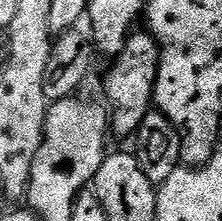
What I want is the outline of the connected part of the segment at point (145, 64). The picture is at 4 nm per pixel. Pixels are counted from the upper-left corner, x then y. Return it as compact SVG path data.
M139 31L127 37L122 52L114 57L115 65L107 72L106 103L113 109L109 116L109 128L114 135L116 132L117 135L127 138L134 137L145 114L152 111L155 80L159 76L160 46L150 32Z

